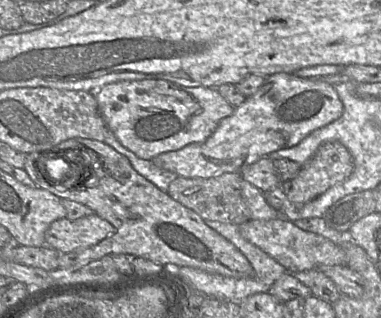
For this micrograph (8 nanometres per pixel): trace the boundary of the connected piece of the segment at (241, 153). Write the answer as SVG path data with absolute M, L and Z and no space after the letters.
M276 73L265 78L255 94L237 106L230 116L222 119L210 137L201 143L193 143L179 150L159 154L152 162L159 168L185 178L211 178L223 173L240 173L247 165L262 157L297 145L309 134L338 119L343 112L335 86L316 78L301 78L293 73Z

